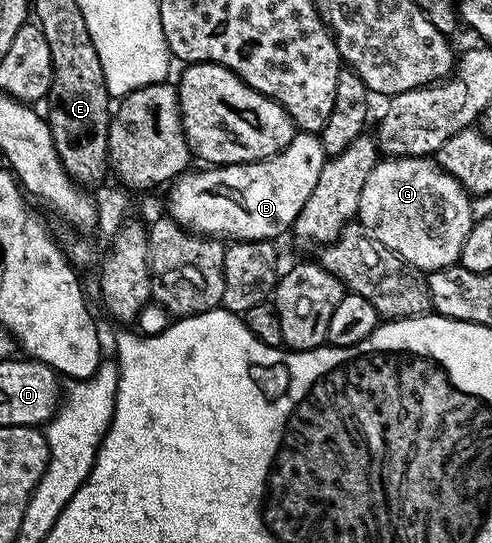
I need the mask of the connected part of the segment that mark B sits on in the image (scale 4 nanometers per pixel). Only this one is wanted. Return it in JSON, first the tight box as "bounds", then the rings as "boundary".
{"bounds":[169,131,328,241],"boundary":[[[296,131],[289,146],[268,160],[203,166],[200,172],[184,172],[170,185],[169,215],[184,227],[216,238],[274,241],[275,236],[294,225],[328,159],[316,133]]]}

